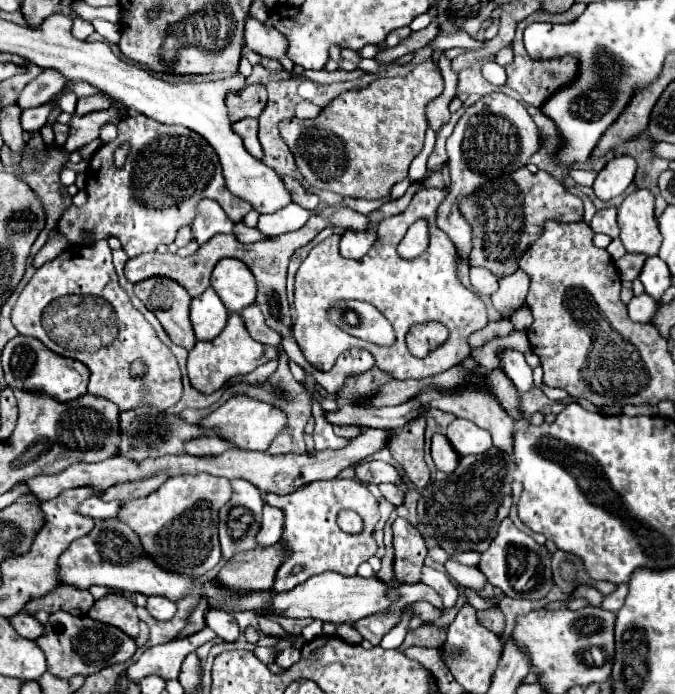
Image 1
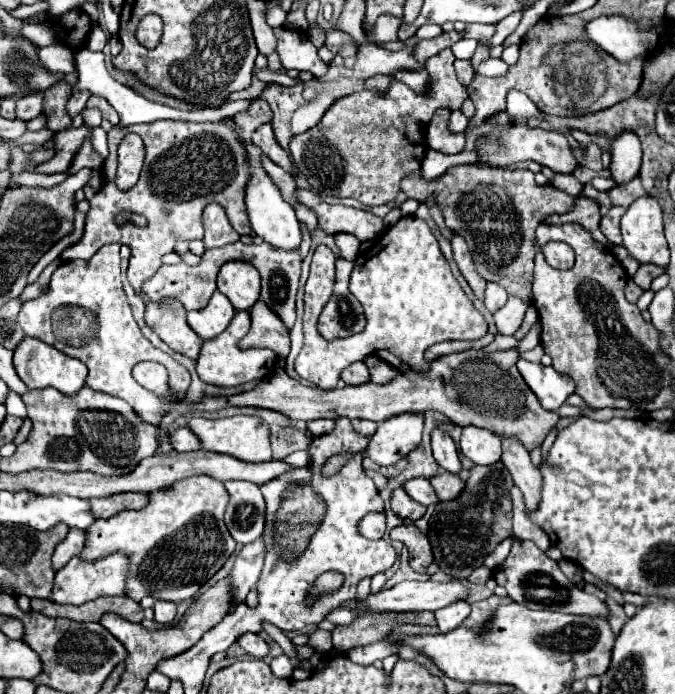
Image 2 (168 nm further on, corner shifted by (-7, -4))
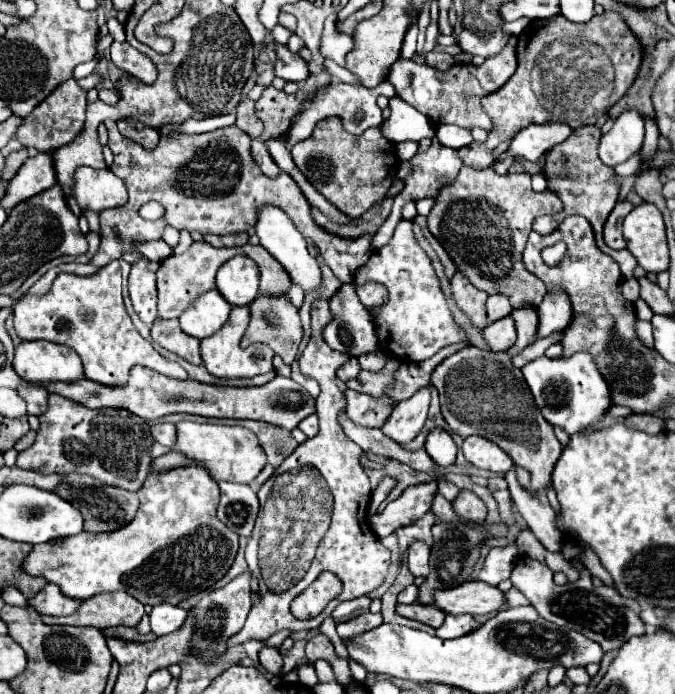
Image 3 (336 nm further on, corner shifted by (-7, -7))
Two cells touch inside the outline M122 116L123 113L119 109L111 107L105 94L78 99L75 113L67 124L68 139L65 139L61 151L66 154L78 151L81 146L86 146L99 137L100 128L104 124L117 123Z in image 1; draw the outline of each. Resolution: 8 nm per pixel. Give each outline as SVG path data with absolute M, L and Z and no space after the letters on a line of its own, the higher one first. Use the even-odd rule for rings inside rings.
M105 94L93 95L78 99L75 113L79 115L86 115L93 112L108 111L110 107L111 102L107 100L107 96Z
M110 107L108 111L99 111L79 115L74 113L67 124L69 127L68 139L65 139L64 145L61 146L61 151L66 154L71 154L81 146L90 144L92 140L100 135L100 128L106 123L117 123L122 118L123 113L119 109Z

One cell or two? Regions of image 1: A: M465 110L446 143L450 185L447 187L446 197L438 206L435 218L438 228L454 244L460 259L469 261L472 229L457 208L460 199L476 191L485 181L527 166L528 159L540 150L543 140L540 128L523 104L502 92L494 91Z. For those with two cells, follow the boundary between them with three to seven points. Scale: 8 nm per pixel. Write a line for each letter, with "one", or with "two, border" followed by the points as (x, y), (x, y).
A: one

